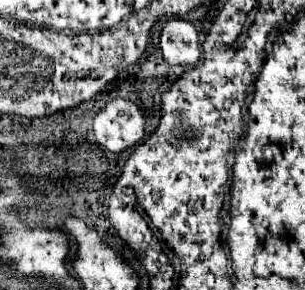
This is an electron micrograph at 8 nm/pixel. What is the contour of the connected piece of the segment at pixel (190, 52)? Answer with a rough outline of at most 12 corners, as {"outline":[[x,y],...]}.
{"outline":[[169,20],[159,40],[167,64],[199,62],[199,38],[191,22]]}

